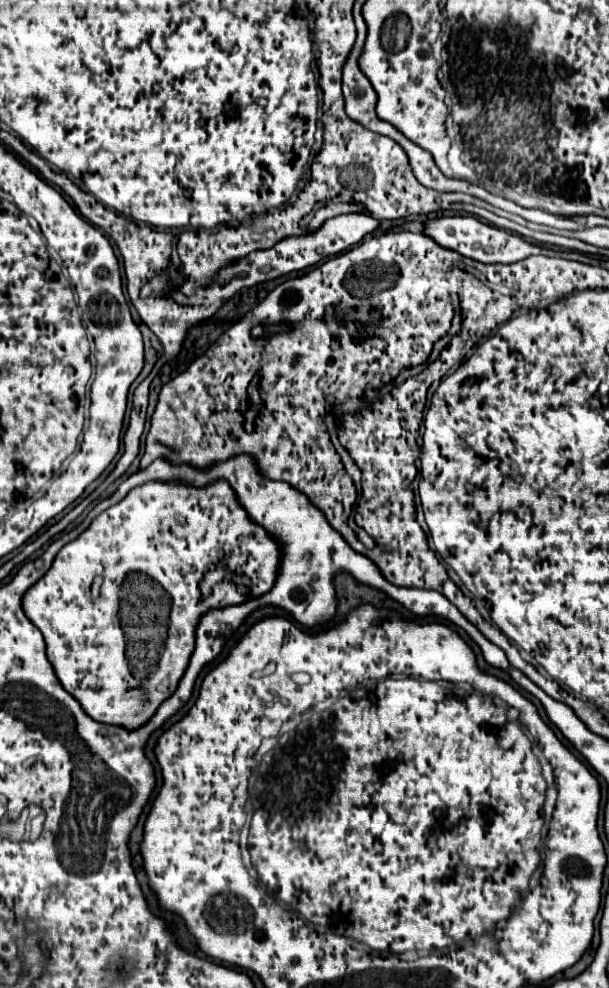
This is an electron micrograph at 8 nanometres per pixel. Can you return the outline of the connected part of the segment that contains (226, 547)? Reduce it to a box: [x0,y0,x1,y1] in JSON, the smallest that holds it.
[22,481,282,729]

